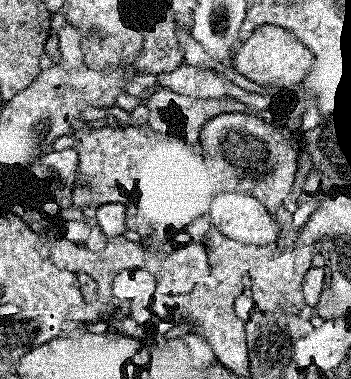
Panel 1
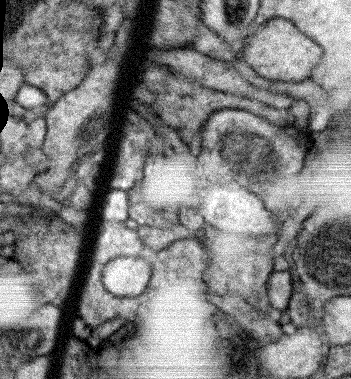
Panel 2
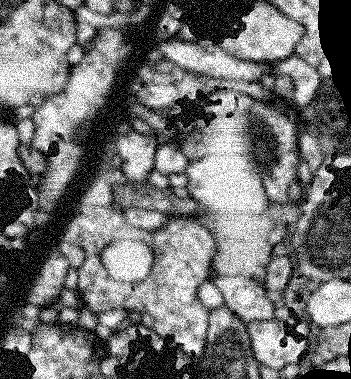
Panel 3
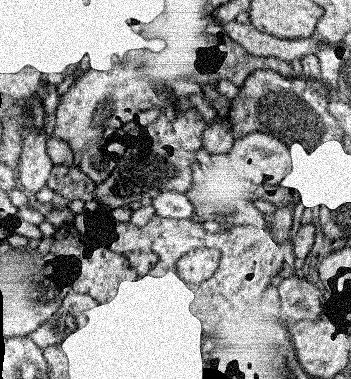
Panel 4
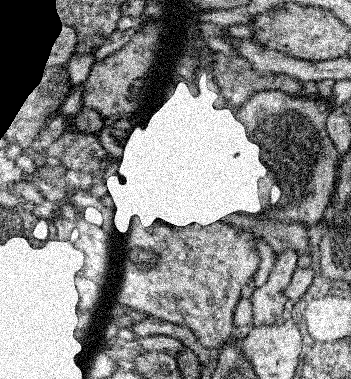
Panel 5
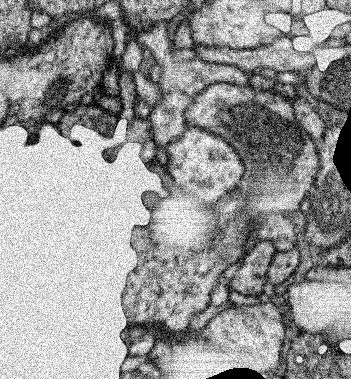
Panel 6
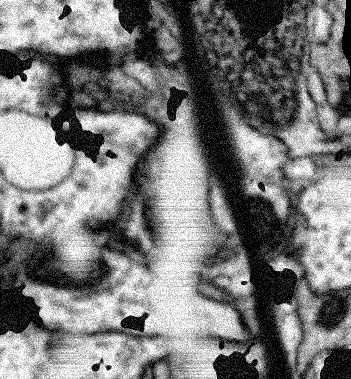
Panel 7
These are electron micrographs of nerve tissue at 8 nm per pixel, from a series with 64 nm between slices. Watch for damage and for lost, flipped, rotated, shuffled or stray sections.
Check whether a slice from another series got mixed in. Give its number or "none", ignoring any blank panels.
7

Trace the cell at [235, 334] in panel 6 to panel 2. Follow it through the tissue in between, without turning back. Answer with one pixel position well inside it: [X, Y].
[296, 357]

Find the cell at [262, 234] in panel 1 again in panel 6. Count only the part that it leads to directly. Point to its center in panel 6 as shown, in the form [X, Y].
[199, 164]

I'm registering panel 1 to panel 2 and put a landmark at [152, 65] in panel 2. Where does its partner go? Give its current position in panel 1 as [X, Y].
[159, 88]

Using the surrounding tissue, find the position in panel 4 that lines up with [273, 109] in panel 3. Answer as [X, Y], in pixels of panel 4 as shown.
[304, 87]

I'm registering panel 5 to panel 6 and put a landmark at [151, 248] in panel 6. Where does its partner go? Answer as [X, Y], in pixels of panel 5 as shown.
[161, 251]

